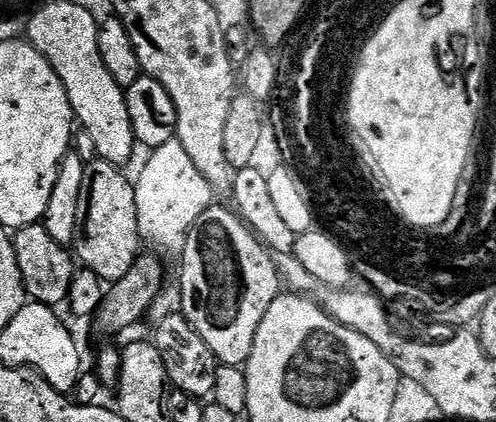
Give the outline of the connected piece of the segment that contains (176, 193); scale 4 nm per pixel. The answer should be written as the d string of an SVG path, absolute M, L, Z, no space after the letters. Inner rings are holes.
M178 138L166 141L166 145L158 145L151 148L148 160L144 163L144 168L140 171L140 176L135 176L134 186L136 189L136 204L138 205L138 229L141 240L153 243L161 252L169 251L173 257L179 256L183 252L190 229L206 213L208 207L213 206L214 192L206 177L198 173L198 168L194 166L194 161L190 161L190 156L186 149L182 149L182 141Z

